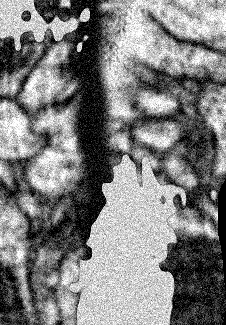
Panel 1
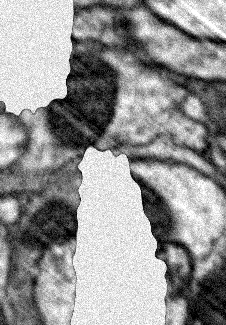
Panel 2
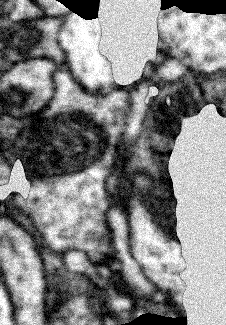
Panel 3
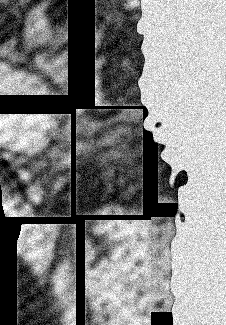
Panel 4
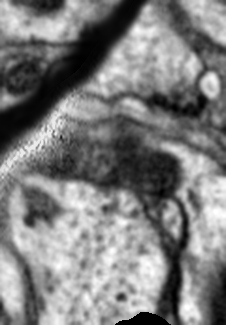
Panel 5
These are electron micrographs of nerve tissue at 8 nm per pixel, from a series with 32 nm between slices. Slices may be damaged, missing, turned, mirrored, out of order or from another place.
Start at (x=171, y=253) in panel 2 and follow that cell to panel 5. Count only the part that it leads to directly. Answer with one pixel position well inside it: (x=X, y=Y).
(x=170, y=211)

